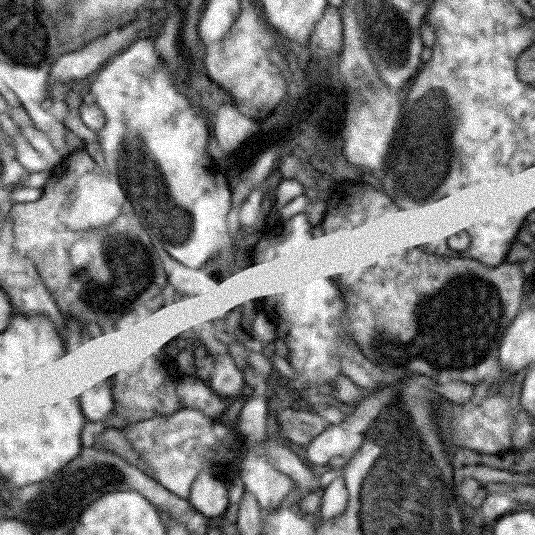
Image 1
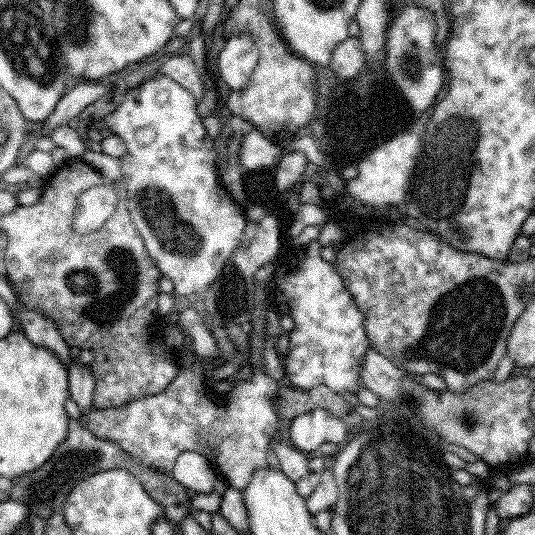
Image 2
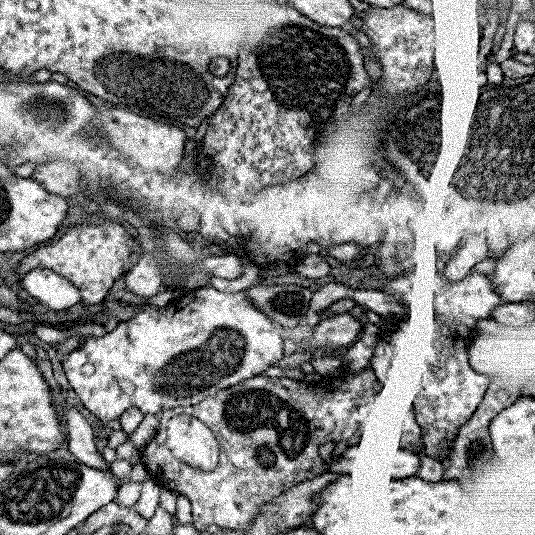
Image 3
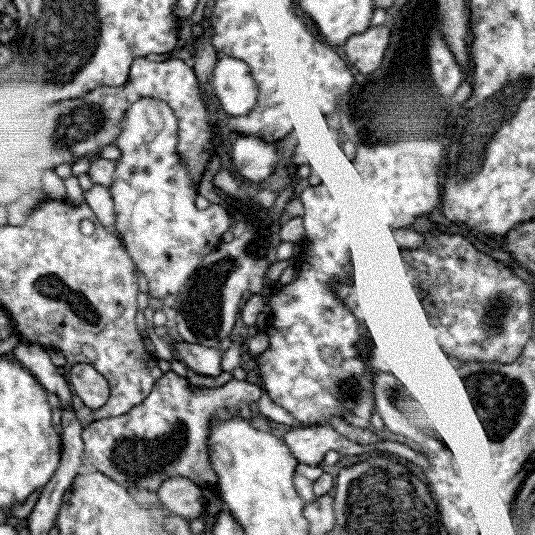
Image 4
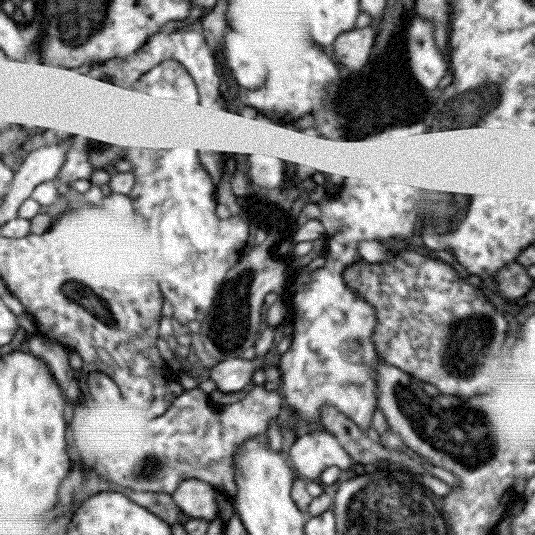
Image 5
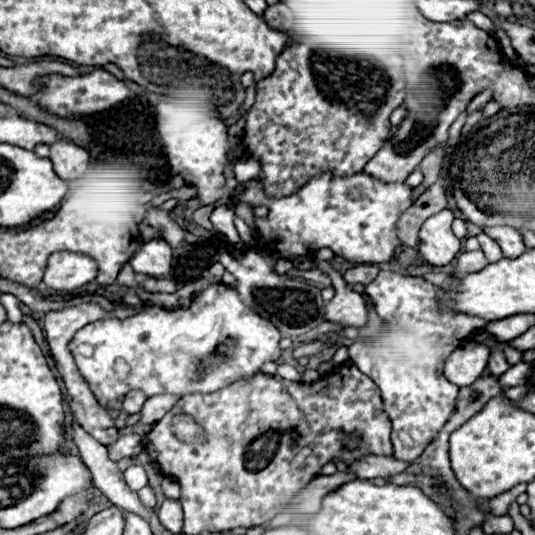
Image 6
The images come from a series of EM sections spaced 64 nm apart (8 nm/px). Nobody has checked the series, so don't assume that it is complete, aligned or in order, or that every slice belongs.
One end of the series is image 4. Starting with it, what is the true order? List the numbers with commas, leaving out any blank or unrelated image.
4, 5, 6, 2, 3, 1

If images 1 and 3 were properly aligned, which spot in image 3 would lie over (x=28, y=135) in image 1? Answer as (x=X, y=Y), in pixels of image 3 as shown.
(x=123, y=508)

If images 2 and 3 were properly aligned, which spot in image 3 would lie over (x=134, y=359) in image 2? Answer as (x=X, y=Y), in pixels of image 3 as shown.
(x=347, y=404)

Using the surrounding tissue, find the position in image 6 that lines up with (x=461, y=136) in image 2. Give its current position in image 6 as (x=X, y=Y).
(x=160, y=60)

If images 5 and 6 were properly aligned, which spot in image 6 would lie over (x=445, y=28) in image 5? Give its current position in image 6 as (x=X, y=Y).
(x=65, y=65)

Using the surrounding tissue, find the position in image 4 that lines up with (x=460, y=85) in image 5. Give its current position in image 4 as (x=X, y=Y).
(x=478, y=95)

